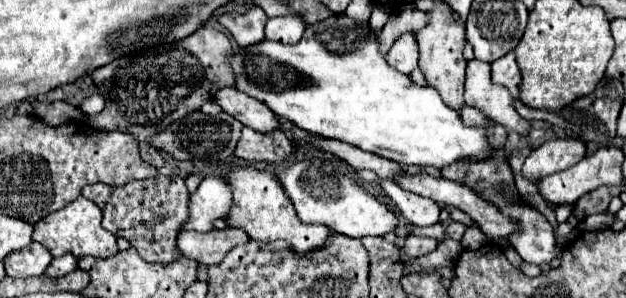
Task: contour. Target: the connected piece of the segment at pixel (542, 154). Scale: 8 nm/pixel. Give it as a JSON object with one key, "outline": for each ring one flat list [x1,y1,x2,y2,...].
{"outline":[[551,138,527,156,521,174,531,182,539,182,549,174,561,172,577,164,583,156,585,156,585,142,581,142,579,138,565,138,565,140]]}

